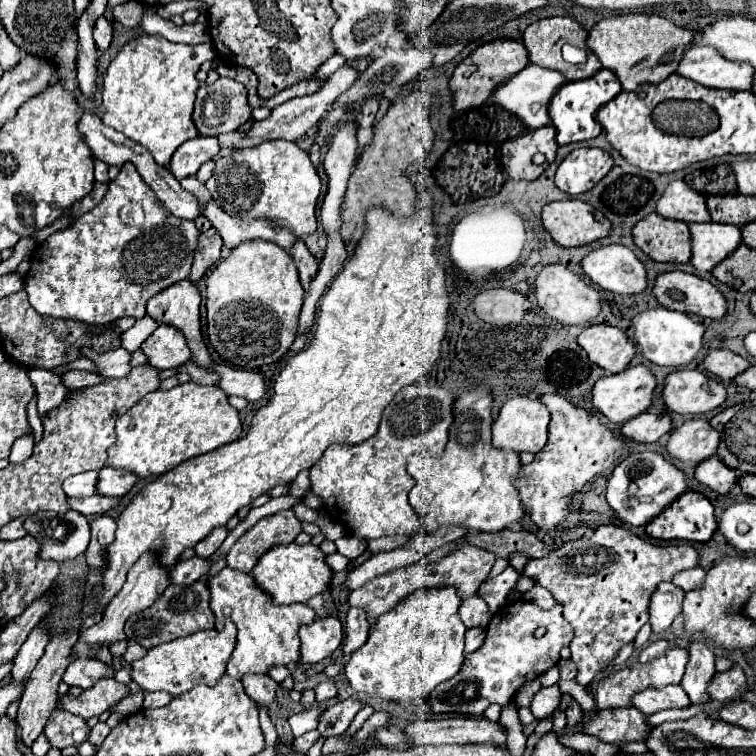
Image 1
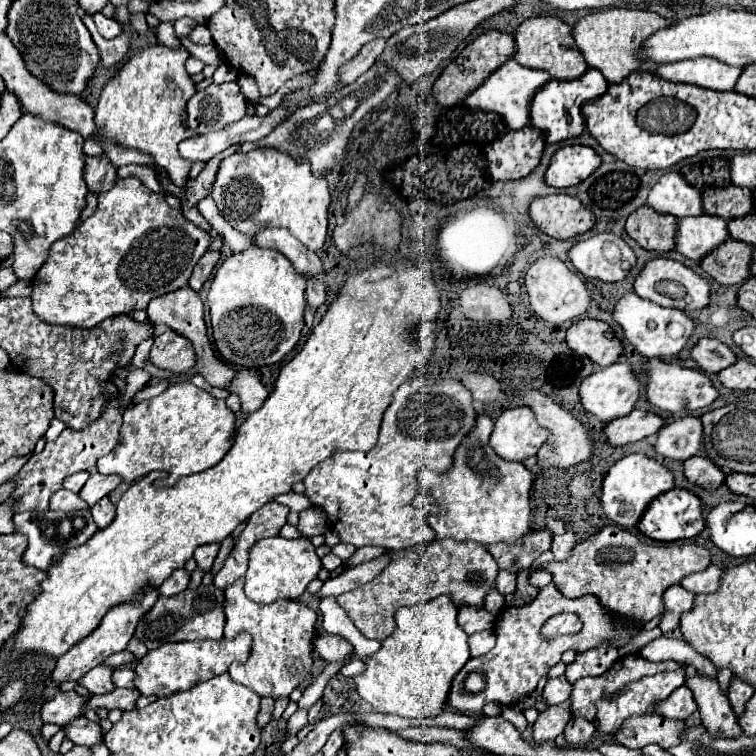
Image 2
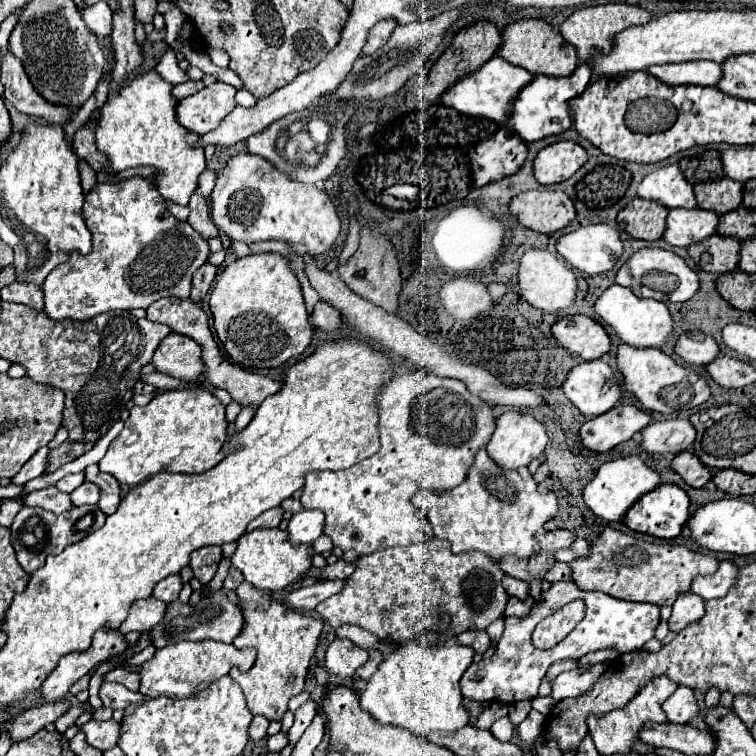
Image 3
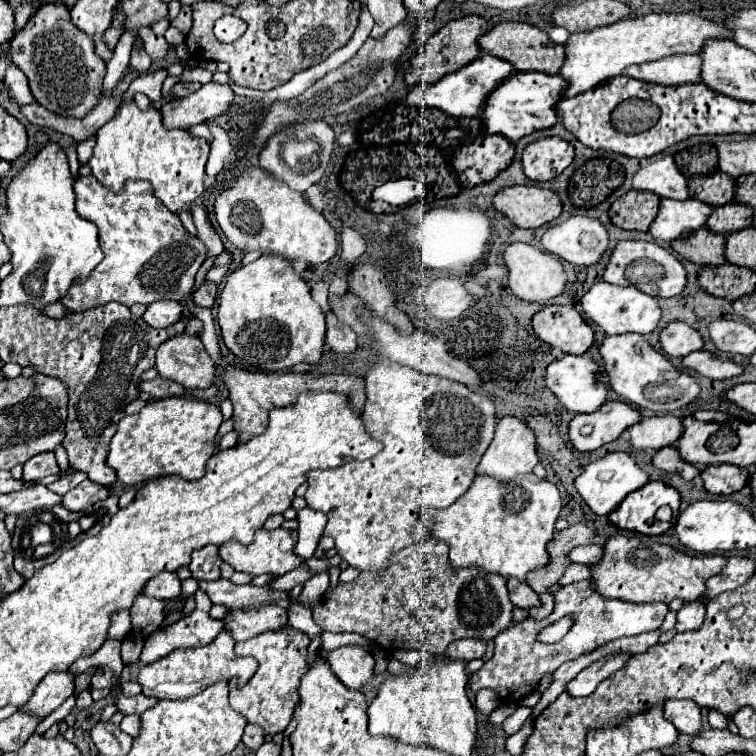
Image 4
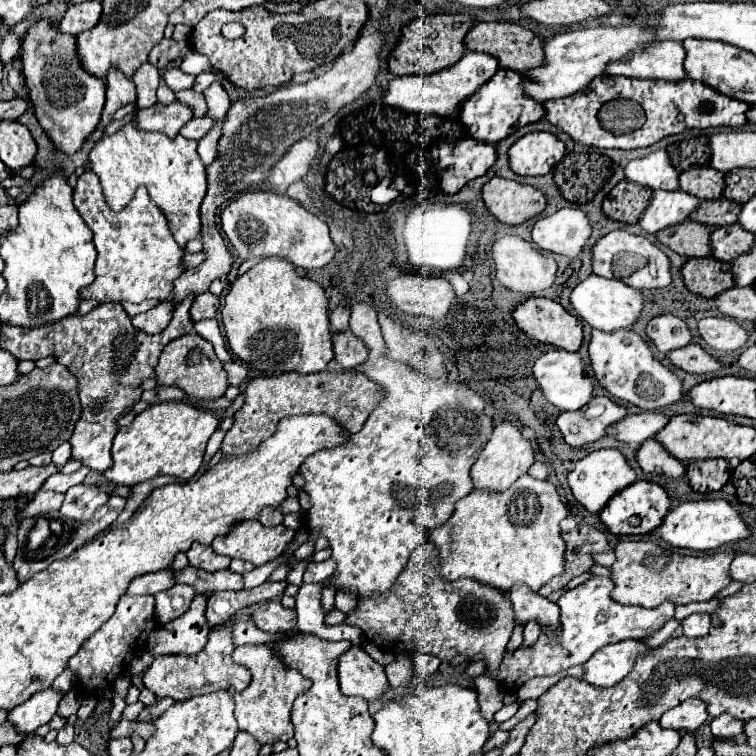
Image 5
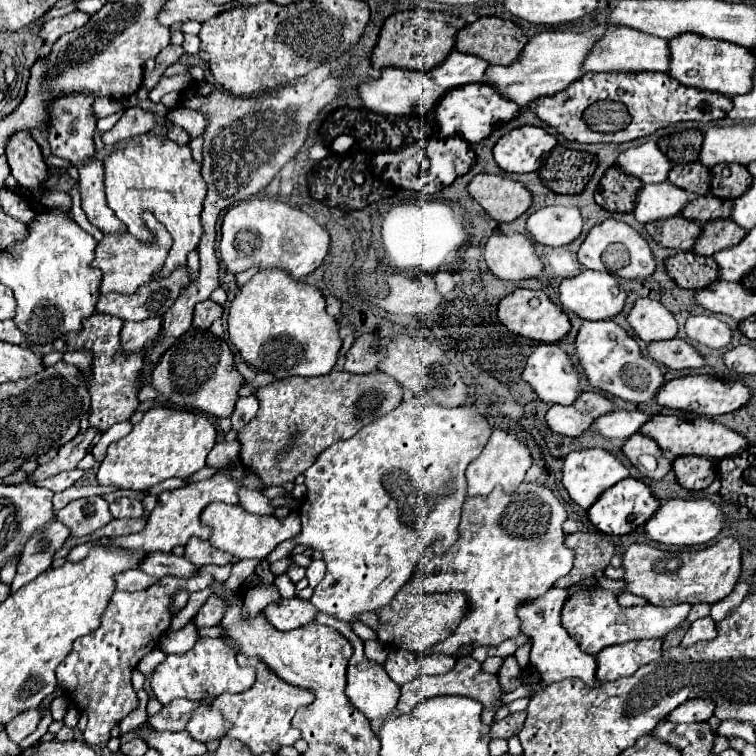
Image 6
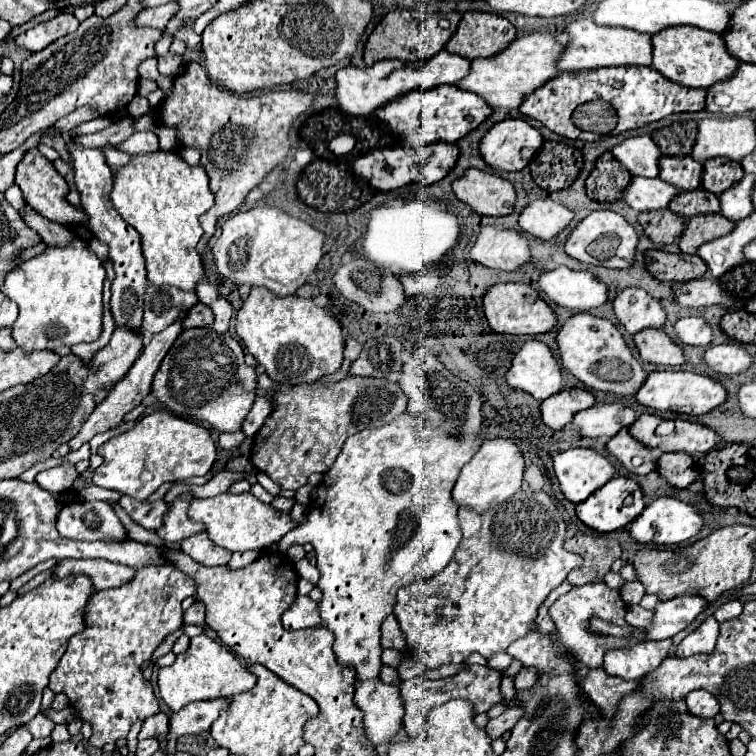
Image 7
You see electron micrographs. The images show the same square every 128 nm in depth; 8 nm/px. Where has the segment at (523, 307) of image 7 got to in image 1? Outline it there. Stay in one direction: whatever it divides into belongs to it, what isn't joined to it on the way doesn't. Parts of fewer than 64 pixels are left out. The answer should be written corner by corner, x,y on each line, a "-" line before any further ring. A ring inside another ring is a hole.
588,326
578,336
578,344
586,350
588,358
600,368
618,374
632,362
636,354
634,342
612,326

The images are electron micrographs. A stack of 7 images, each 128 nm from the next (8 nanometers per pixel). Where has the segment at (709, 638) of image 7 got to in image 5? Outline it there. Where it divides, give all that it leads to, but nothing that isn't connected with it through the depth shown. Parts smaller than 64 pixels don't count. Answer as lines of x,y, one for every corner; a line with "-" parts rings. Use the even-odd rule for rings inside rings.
692,614
682,622
684,636
688,638
702,638
708,634
710,628
710,616
708,614

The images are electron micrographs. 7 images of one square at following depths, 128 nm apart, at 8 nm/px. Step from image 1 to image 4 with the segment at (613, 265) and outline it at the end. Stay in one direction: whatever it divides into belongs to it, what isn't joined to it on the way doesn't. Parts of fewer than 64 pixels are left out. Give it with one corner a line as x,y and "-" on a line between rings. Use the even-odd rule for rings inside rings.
570,216
542,236
542,246
576,266
594,266
608,250
608,230
594,218

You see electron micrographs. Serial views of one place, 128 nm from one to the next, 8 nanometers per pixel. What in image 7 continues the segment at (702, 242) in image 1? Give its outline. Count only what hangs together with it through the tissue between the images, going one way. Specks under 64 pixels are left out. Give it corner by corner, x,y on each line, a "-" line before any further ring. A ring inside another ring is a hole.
632,178
628,188
624,190
624,200
636,212
648,210
662,210
668,208
670,200
680,190
660,178

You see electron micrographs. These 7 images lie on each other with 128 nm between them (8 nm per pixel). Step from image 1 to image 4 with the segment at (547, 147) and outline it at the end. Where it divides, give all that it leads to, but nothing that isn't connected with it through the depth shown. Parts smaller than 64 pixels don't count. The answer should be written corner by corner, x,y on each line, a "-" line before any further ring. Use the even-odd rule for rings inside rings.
496,134
476,136
474,140
458,146
450,156
450,162
464,188
494,180
512,160
514,142

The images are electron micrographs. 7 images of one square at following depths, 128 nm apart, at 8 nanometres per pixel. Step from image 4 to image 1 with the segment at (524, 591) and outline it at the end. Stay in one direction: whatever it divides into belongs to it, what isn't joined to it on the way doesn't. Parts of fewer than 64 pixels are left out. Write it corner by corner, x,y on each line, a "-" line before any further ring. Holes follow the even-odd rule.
506,566
506,570
494,578
486,578
476,596
484,598
484,602
488,604
490,612
498,612
504,604
506,604
506,596
510,594
510,590
516,586
520,574
512,568
512,566

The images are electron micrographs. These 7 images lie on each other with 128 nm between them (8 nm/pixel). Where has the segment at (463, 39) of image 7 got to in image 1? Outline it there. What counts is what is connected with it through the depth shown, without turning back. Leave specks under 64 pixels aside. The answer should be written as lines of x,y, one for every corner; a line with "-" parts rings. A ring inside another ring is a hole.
544,18
544,20
538,20
538,22
534,22
534,24
530,24
530,26
526,28
526,32
524,32
524,46
526,46
526,50
530,52
530,62
532,62
532,64
538,64
538,66
544,66
544,68
550,68
550,70
558,70
558,72
562,72
568,80
574,82
574,80
590,78
590,76
594,76
598,70
602,70
600,60
588,50
586,38
588,38
588,32
586,32
576,20
572,20
572,18
-
566,42
584,48
584,50
588,52
588,62
586,62
586,64
578,64
578,66
564,62
564,58
560,58
560,48
562,48
562,44
566,44

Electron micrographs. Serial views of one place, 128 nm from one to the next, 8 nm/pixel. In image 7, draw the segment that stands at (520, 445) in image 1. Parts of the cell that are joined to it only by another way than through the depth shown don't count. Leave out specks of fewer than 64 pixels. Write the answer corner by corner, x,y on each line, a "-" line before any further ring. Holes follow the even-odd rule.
504,438
486,440
480,452
462,468
460,478
452,492
454,502
458,506
468,506
474,508
476,512
484,512
514,496
522,486
522,474
524,474
524,456
512,440

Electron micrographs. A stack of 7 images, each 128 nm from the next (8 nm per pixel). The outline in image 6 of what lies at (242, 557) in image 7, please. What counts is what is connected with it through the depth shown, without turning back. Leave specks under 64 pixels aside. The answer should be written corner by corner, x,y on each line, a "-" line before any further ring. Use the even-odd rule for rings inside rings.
232,564
226,566
204,566
196,572
196,576
188,580
180,580
174,576
164,576
158,584
150,586
142,592
114,592
98,630
88,636
82,636
74,642
72,652
58,666
56,678
58,684
64,686
66,694
74,700
74,704
88,714
88,726
84,730
84,740
90,746
104,744
110,740
110,730
118,724
130,710
136,708
138,696
132,688
132,670
140,662
142,656
152,652
162,636
164,628
170,628
170,598
176,588
184,586
190,592
208,588
212,582
228,580

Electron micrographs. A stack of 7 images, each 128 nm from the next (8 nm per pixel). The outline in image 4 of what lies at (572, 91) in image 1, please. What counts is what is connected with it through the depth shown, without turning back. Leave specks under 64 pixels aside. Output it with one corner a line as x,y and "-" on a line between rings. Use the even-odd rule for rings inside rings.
516,72
488,96
484,110
484,130
488,134
502,134
512,142
518,142
522,136
528,136
536,130
552,128
558,122
556,104
562,100
566,88
568,80
558,74
550,76
542,72

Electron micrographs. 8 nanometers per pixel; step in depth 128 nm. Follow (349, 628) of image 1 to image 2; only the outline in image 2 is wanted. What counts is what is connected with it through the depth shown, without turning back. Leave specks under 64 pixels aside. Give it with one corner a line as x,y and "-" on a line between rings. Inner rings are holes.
338,662
338,664
328,664
326,670
316,678
316,682
310,684
310,686
304,690
304,694
302,694
300,702
298,702
298,708
310,710
310,706
312,706
316,700
322,698
322,692
324,692
324,686
328,684
328,680
330,680
330,678
332,678
332,676
334,676
342,666
344,666
342,662

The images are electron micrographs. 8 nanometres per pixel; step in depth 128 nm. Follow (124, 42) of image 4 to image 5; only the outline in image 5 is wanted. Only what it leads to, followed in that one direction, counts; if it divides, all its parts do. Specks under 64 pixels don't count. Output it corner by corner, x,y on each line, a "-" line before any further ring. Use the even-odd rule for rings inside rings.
112,68
108,72
106,80
106,106
102,112
102,122
96,126
96,130
89,137
90,140
97,142
100,140
106,130
106,126
112,122
112,116
118,108
136,102
136,86
132,80
128,80
118,68

